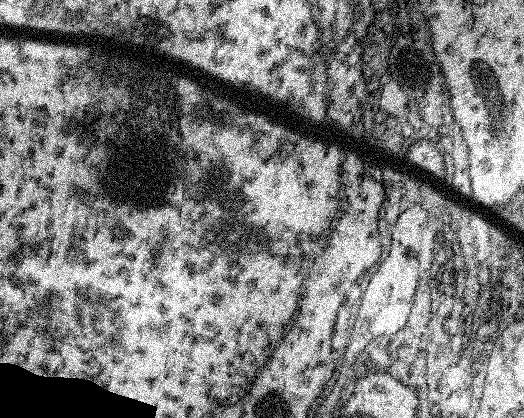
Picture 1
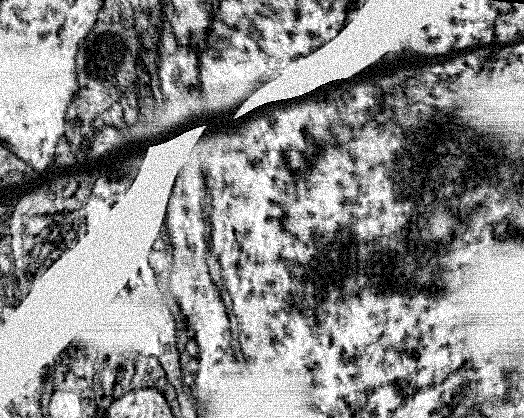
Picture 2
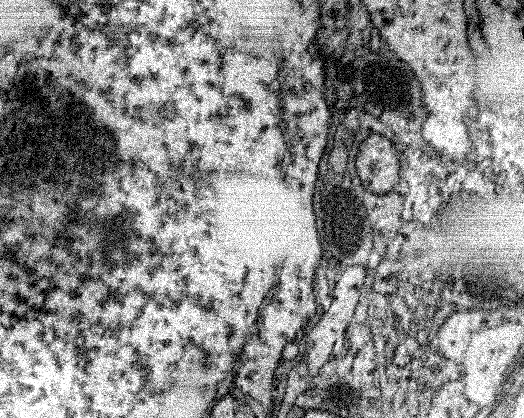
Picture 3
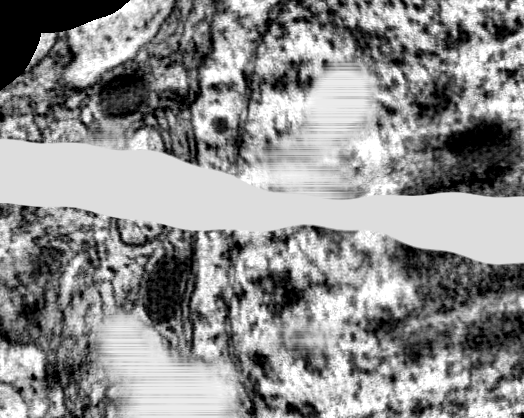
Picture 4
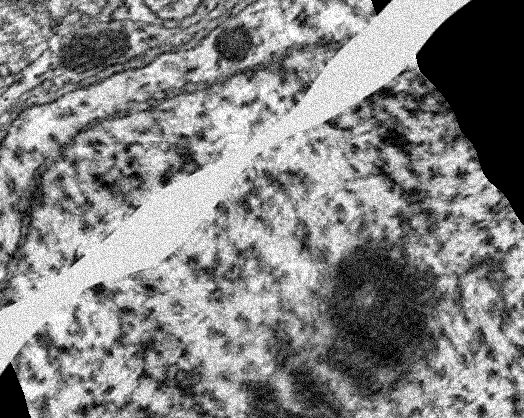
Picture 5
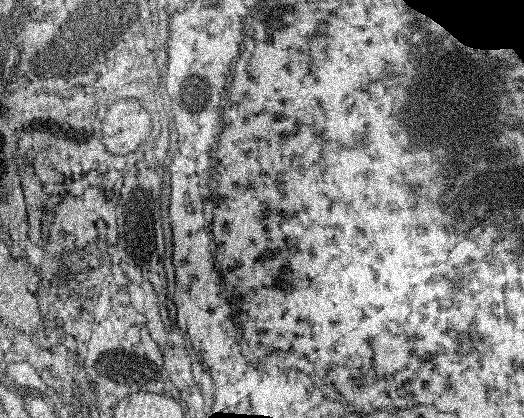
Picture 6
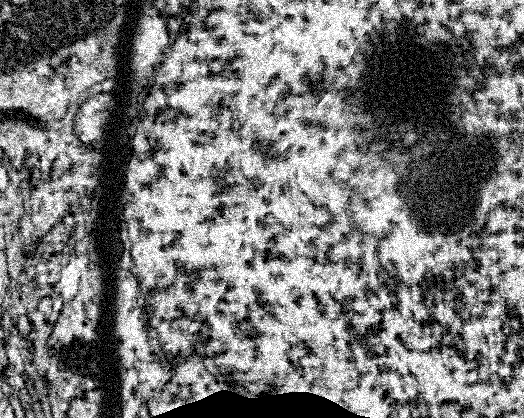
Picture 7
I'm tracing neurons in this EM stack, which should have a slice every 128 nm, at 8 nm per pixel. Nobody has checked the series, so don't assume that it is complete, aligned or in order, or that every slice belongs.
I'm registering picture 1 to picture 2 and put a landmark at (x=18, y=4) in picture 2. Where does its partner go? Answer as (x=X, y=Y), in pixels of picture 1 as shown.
(x=515, y=33)

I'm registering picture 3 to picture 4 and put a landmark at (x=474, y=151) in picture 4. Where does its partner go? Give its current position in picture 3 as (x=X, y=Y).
(x=46, y=97)

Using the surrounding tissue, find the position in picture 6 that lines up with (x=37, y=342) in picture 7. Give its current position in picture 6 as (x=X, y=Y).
(x=84, y=346)

